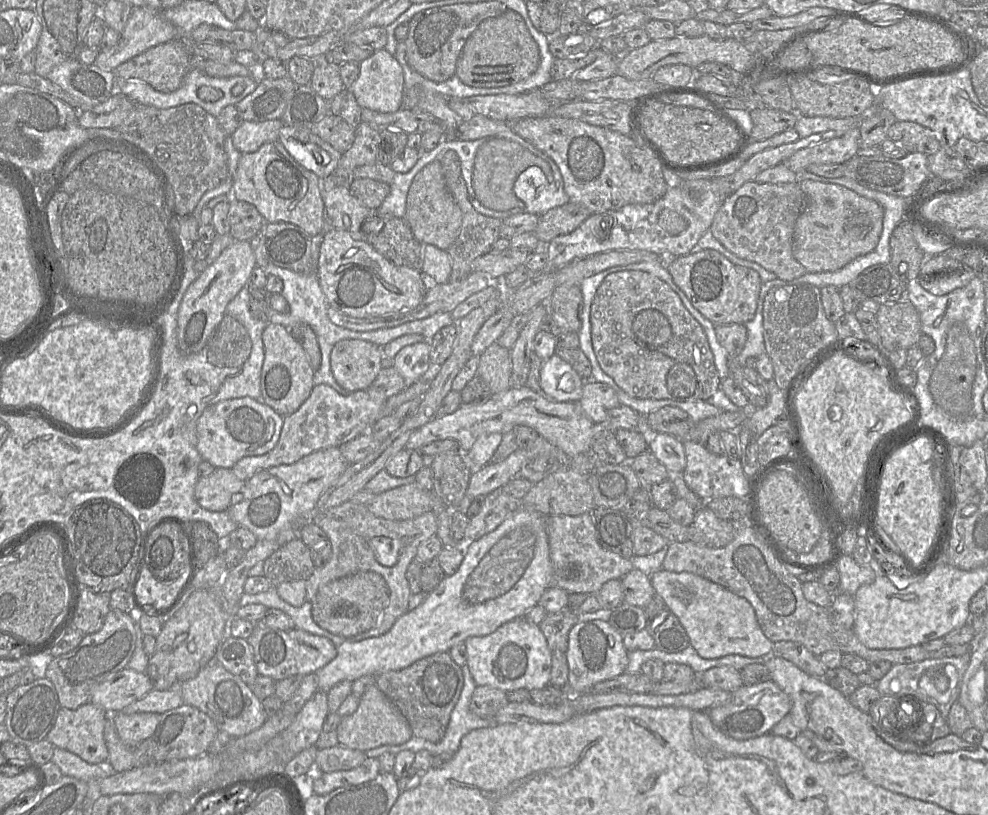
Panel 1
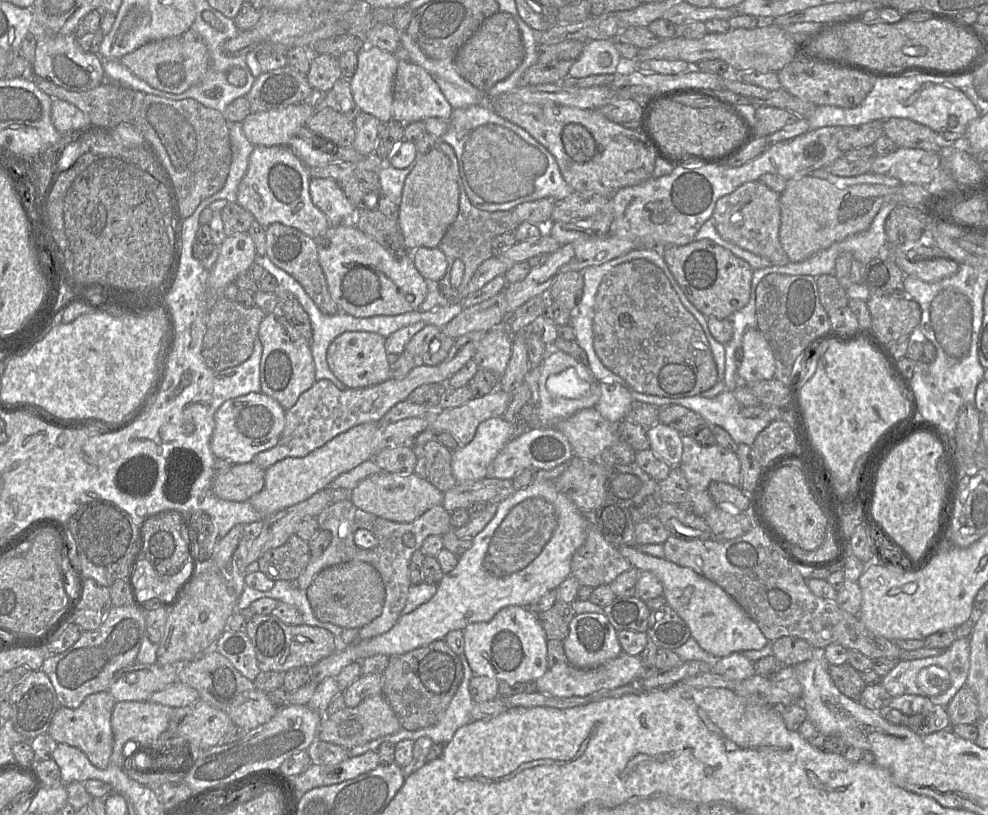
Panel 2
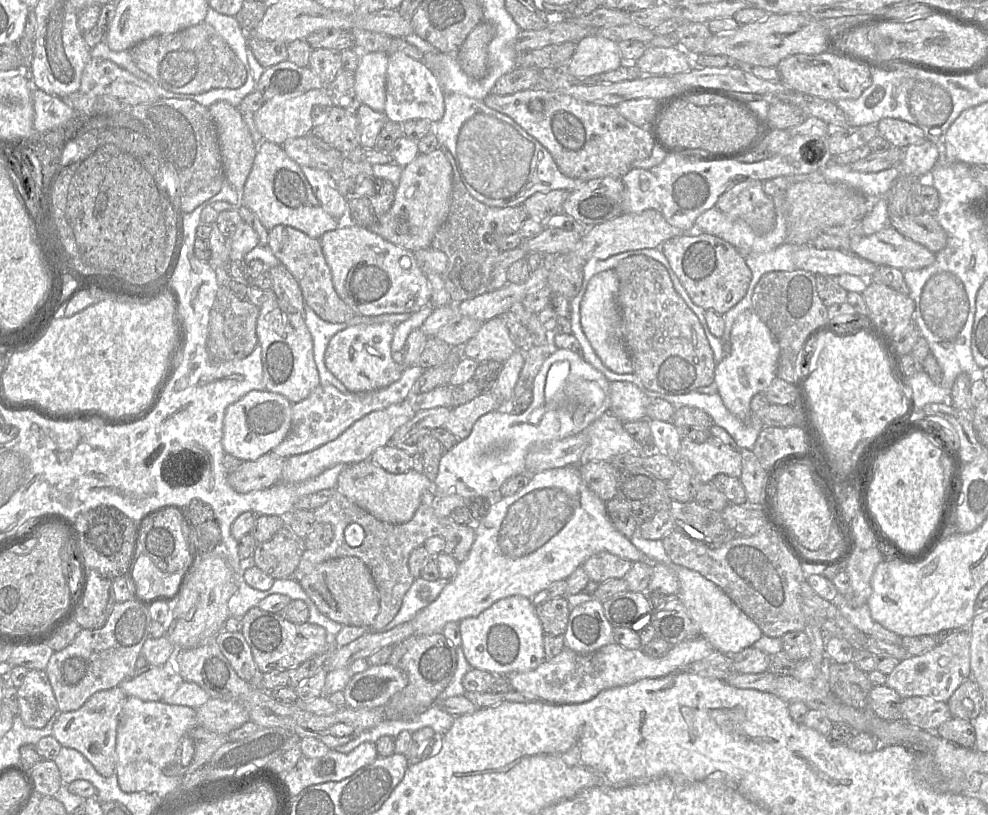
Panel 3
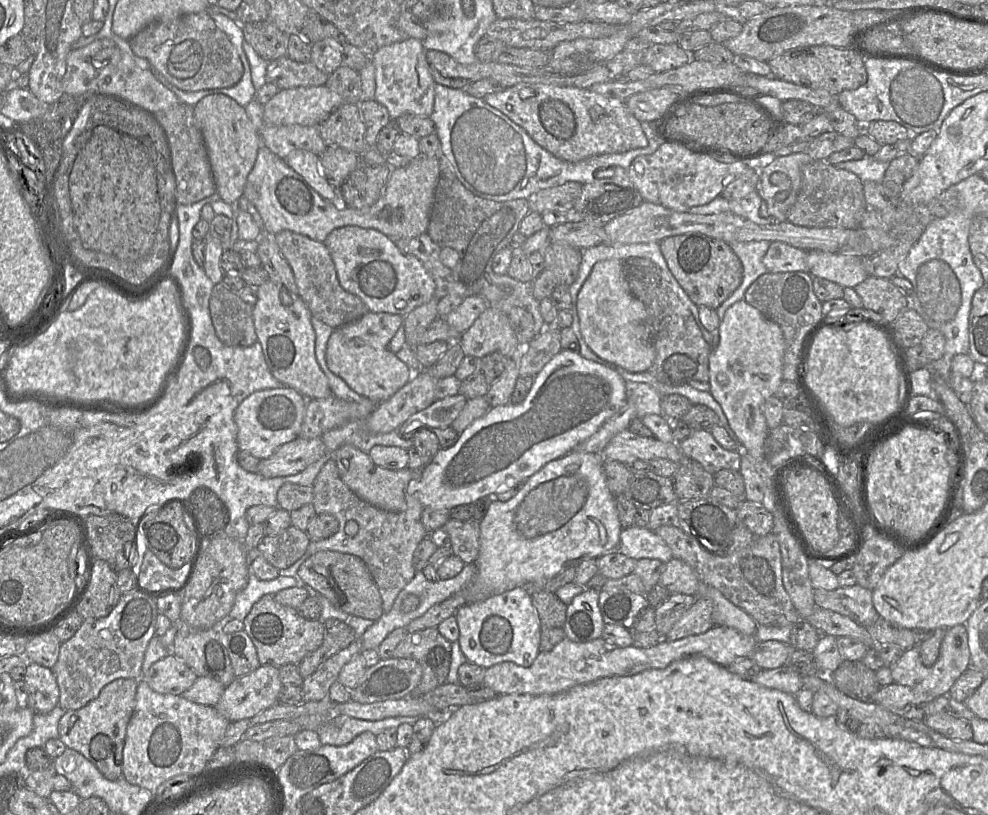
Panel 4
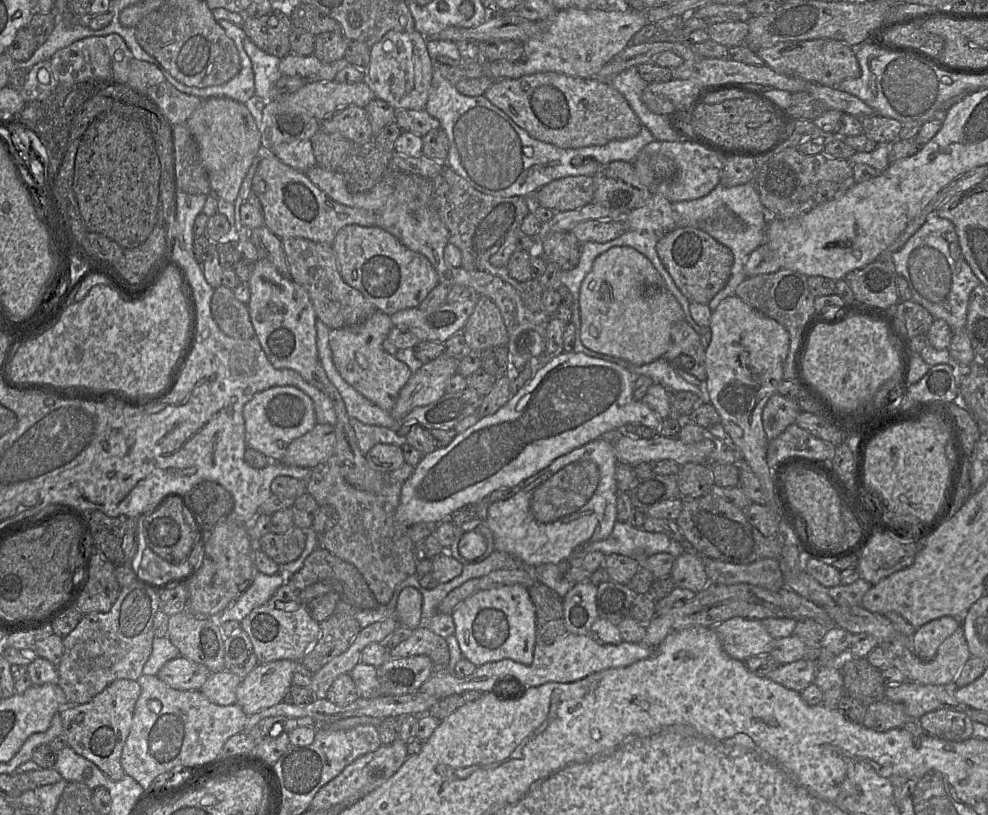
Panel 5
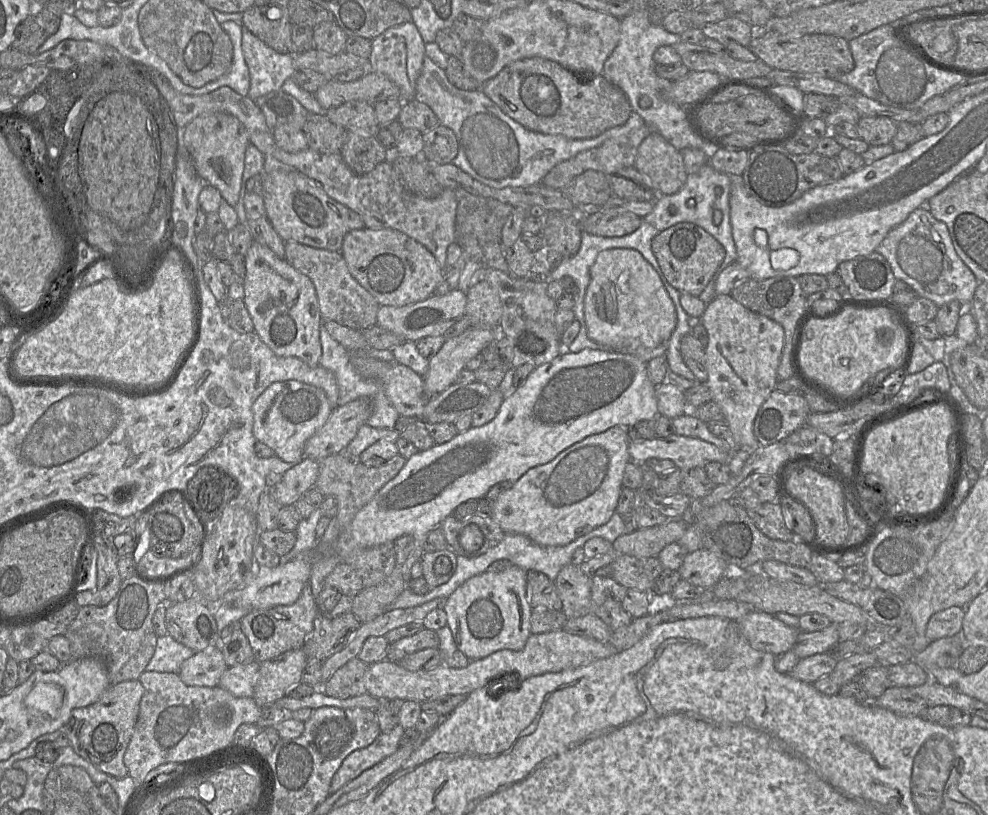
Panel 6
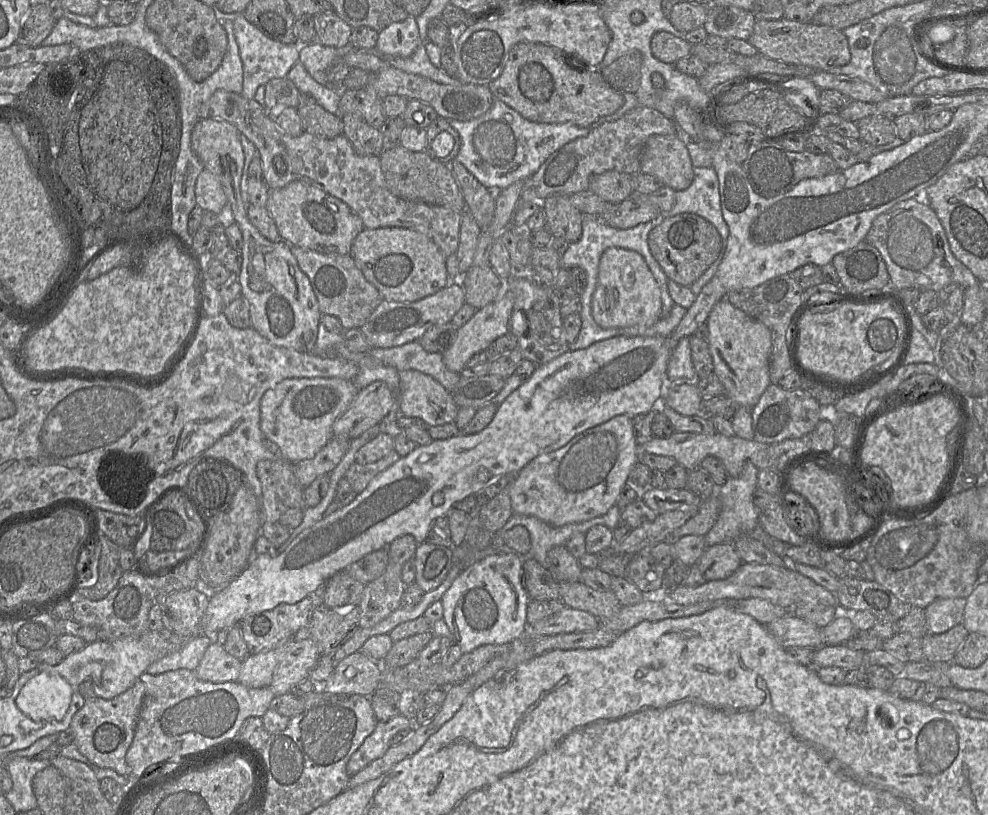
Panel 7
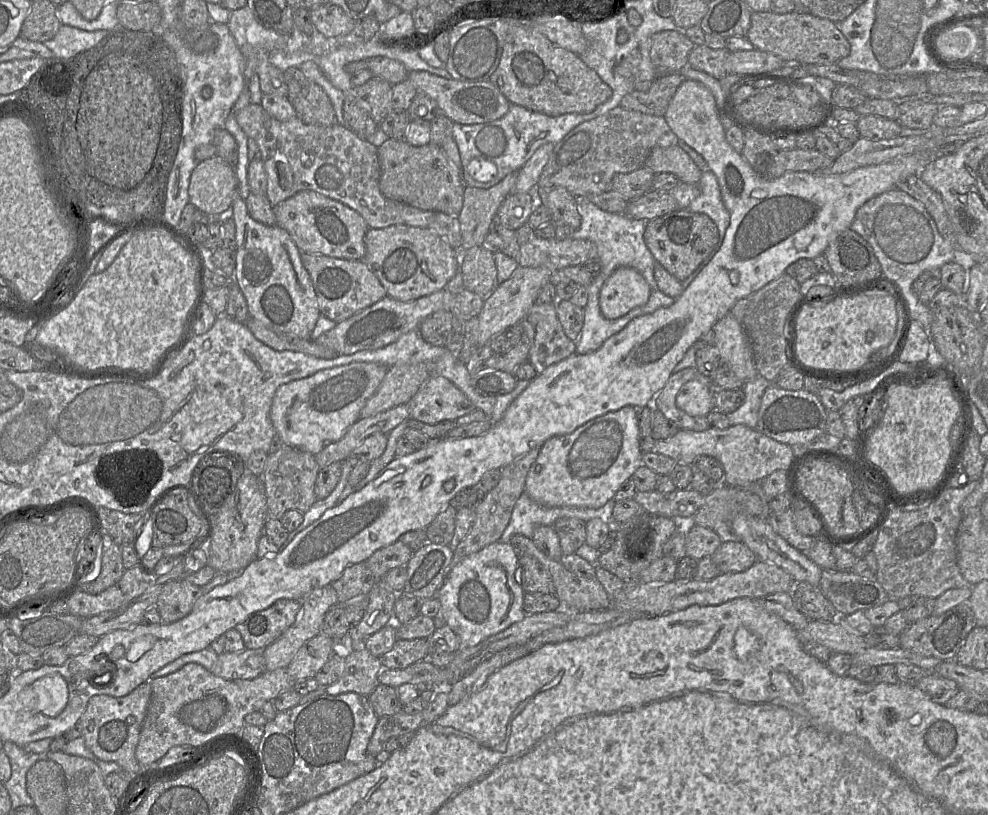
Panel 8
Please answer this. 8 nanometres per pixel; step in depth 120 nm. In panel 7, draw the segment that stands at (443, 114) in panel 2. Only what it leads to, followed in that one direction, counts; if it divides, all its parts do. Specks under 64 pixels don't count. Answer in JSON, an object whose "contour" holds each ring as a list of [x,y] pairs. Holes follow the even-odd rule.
{"contour":[[[414,17],[392,23],[378,34],[376,50],[387,58],[408,58],[421,44]]]}

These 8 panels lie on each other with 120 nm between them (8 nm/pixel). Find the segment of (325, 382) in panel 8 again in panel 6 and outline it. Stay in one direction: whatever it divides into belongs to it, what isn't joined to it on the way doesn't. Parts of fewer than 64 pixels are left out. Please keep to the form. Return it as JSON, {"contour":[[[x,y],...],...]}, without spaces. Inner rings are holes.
{"contour":[[[297,380],[274,382],[268,386],[252,405],[253,435],[266,444],[281,460],[298,464],[304,456],[306,441],[329,418],[333,407],[323,390]]]}

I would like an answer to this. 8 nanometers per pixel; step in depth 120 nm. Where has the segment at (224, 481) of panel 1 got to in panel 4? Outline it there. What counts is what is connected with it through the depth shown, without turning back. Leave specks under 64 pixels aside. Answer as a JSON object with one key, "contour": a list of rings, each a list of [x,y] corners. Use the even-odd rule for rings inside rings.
{"contour":[[[297,437],[281,445],[269,458],[261,459],[257,473],[266,478],[295,475],[326,454],[329,453],[321,437]]]}

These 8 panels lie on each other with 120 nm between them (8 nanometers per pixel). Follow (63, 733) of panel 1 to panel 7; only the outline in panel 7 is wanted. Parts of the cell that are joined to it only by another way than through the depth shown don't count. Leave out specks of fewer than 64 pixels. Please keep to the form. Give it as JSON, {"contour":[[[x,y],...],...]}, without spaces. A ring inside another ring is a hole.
{"contour":[[[140,679],[124,693],[106,700],[90,697],[73,716],[70,727],[78,751],[100,768],[109,768],[121,776],[129,777],[131,768],[126,762],[126,753],[133,741],[146,686]]]}

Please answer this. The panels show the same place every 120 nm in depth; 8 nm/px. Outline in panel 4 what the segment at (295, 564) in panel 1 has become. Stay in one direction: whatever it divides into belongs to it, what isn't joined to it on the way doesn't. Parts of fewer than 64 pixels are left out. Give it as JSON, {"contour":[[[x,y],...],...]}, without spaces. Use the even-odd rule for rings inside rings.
{"contour":[[[291,525],[278,535],[266,535],[257,549],[268,563],[278,570],[284,570],[305,554],[310,543],[311,539],[306,532]]]}

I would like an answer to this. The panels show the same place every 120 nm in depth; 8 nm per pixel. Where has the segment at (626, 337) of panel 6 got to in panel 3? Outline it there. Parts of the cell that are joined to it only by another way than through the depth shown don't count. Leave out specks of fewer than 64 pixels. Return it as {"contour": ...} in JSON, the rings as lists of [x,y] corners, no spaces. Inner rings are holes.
{"contour":[[[614,270],[594,275],[588,282],[580,306],[582,330],[602,363],[618,374],[633,373],[633,365],[621,338],[621,314],[617,306],[618,279]]]}

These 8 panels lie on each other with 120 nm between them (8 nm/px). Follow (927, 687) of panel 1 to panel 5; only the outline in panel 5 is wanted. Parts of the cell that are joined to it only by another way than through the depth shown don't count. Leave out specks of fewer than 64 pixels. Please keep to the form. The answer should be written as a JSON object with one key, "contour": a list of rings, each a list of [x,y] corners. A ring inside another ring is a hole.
{"contour":[[[960,626],[942,642],[932,661],[923,662],[909,650],[897,658],[896,667],[905,674],[907,681],[921,685],[952,686],[970,657],[964,630]]]}

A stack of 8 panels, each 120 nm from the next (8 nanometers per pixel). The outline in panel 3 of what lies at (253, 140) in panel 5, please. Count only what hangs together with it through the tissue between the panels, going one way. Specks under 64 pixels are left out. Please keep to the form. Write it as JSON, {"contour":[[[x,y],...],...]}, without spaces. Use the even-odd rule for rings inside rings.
{"contour":[[[218,101],[208,109],[218,130],[225,178],[238,193],[242,193],[257,145],[238,108],[226,101]]]}

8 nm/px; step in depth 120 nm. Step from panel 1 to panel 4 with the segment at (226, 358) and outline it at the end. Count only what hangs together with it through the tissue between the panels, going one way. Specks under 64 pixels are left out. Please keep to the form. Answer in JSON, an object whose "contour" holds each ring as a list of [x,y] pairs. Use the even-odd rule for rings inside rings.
{"contour":[[[222,281],[212,289],[209,310],[216,335],[225,345],[247,347],[258,340],[253,305],[243,301]]]}

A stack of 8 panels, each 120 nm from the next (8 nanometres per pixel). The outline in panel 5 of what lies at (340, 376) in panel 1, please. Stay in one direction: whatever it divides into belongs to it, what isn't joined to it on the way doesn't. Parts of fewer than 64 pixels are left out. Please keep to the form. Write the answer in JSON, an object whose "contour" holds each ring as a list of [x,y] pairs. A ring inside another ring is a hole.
{"contour":[[[376,311],[360,325],[332,329],[329,333],[333,362],[340,376],[365,398],[389,412],[412,375],[405,363],[383,349],[383,342],[393,327],[390,316]]]}

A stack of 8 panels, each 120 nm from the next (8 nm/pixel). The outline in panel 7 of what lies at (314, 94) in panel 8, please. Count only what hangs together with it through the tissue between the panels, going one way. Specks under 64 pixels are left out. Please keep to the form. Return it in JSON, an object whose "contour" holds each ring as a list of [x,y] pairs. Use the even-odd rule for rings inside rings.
{"contour":[[[300,93],[296,110],[304,132],[325,139],[343,134],[341,117],[326,111],[311,95]]]}

